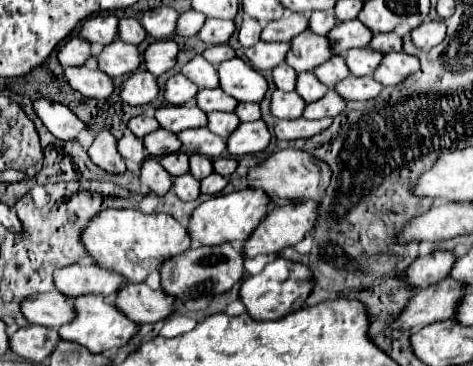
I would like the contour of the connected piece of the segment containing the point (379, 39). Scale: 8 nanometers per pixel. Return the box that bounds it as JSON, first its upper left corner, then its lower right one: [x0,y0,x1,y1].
[367,33,401,53]

